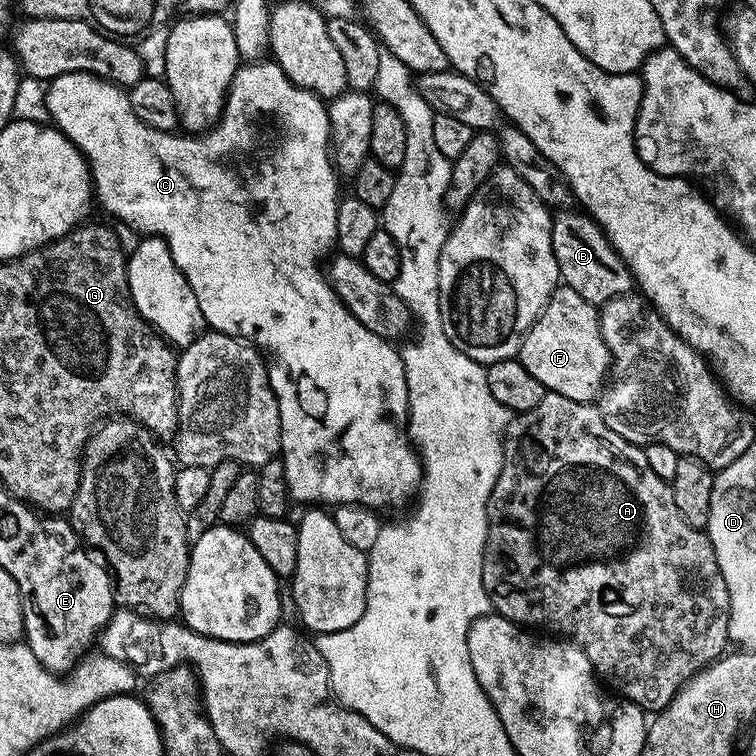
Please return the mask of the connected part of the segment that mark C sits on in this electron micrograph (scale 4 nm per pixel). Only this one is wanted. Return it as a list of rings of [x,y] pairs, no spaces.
[[[248,62],[237,70],[232,85],[228,87],[228,96],[224,100],[220,119],[208,131],[199,134],[146,128],[139,120],[138,114],[128,110],[128,97],[122,94],[120,85],[89,72],[55,76],[47,88],[44,104],[52,115],[51,123],[60,129],[63,136],[70,138],[70,142],[74,142],[78,151],[88,159],[88,167],[93,174],[94,196],[99,207],[101,204],[110,215],[120,216],[119,223],[125,228],[167,240],[168,249],[178,270],[186,278],[186,282],[190,282],[190,290],[194,290],[194,298],[198,298],[202,306],[205,325],[211,331],[227,336],[239,336],[249,344],[255,344],[266,357],[270,386],[276,395],[278,414],[282,422],[279,459],[284,462],[289,497],[295,503],[297,500],[298,503],[304,504],[303,506],[364,504],[367,508],[376,508],[381,506],[380,504],[389,504],[392,508],[400,508],[408,499],[409,503],[419,493],[422,465],[415,447],[408,439],[408,387],[404,363],[399,351],[395,347],[392,349],[393,345],[389,341],[366,330],[362,322],[354,320],[350,310],[329,286],[327,275],[322,271],[322,261],[329,255],[328,247],[331,249],[336,243],[338,206],[342,199],[342,191],[340,192],[339,186],[336,185],[338,169],[330,147],[332,131],[328,121],[328,104],[320,97],[312,95],[310,90],[290,82],[290,78],[275,62]]]

